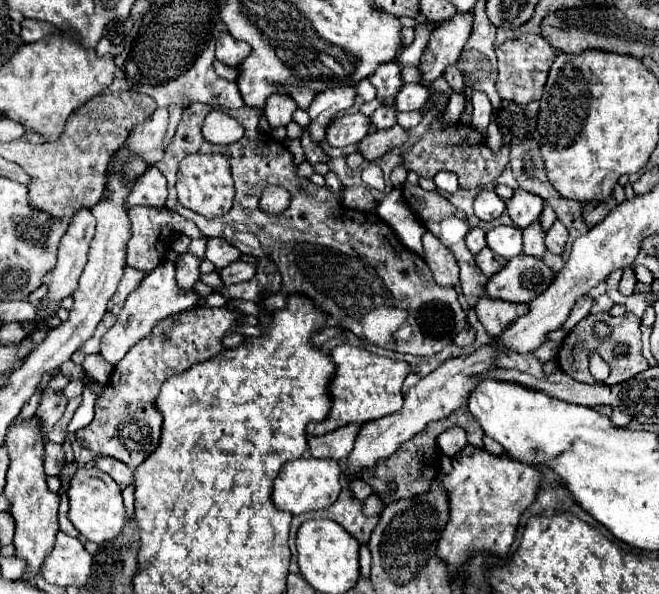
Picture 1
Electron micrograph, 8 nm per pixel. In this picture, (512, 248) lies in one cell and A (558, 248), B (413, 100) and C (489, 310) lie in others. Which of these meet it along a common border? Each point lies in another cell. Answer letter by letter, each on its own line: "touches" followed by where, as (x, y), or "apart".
A: apart
B: apart
C: apart

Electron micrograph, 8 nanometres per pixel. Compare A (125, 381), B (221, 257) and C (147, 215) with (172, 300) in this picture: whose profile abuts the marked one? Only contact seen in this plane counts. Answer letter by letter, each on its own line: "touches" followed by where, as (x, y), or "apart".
A: touches (152, 329)
B: apart
C: touches (155, 266)

